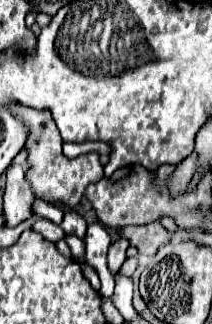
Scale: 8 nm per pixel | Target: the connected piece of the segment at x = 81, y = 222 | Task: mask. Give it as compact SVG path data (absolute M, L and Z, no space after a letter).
M65 209L65 217L63 217L63 221L61 221L61 229L63 229L63 231L67 231L67 233L77 235L79 239L83 239L83 237L85 237L87 223L85 223L85 219L83 219L81 215L77 215L75 211Z

